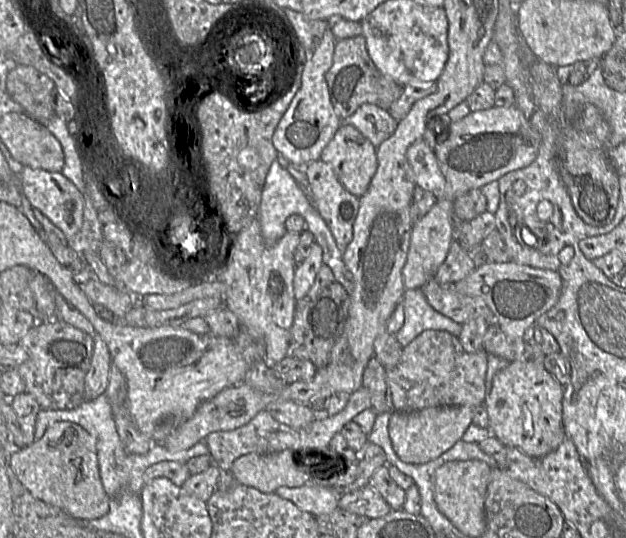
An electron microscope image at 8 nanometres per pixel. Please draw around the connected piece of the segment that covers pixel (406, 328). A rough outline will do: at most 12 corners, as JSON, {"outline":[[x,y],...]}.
{"outline":[[420,289],[406,290],[403,347],[426,331],[457,337],[462,324],[435,311]]}

